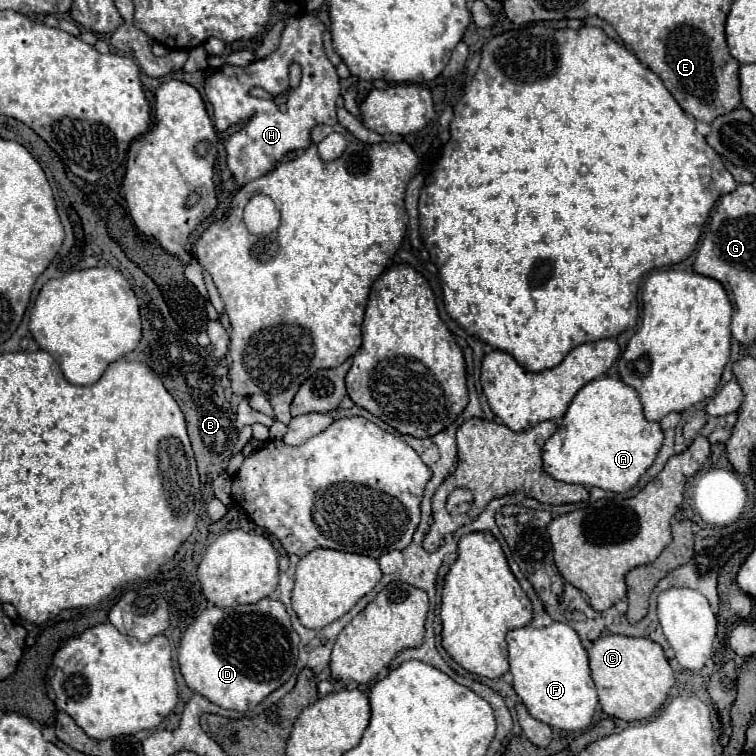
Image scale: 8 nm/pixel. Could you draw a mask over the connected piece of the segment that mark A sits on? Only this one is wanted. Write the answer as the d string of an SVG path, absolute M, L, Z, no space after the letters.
M604 375L585 384L571 400L565 416L559 422L559 430L543 444L541 450L543 468L551 478L559 482L575 482L587 488L597 486L621 494L629 492L637 484L637 480L647 472L647 468L653 464L661 448L661 442L663 442L661 426L659 422L645 420L637 392L631 386L623 384L619 378Z

